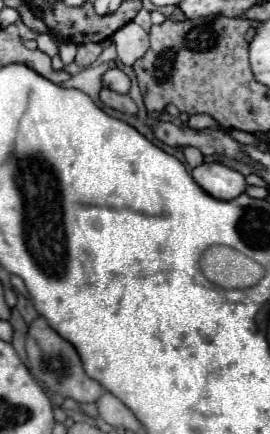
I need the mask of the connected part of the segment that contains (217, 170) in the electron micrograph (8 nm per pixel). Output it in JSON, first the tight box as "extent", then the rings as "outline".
{"extent":[192,162,246,200],"outline":[[[218,162],[196,166],[192,170],[192,178],[206,194],[218,200],[234,200],[246,190],[244,176]]]}

